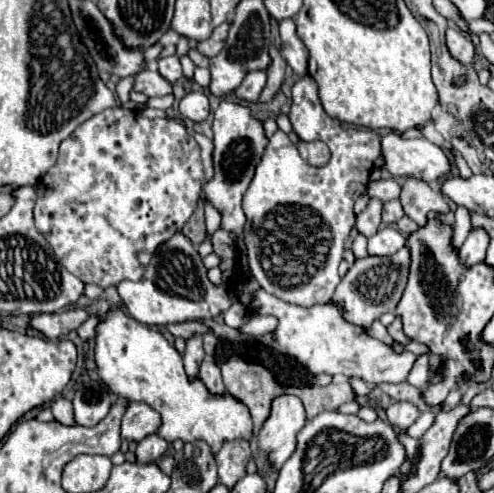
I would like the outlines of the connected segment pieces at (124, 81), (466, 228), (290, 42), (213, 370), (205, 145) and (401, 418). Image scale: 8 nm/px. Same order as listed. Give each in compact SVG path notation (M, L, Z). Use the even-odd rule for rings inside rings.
M134 76L128 78L122 78L116 86L116 93L121 103L125 103L130 100L130 91L134 85Z
M458 206L458 208L456 208L456 212L454 212L454 216L456 216L456 222L454 222L454 236L452 236L452 244L458 248L458 246L466 240L468 232L470 232L470 228L472 228L472 224L470 224L470 210L468 210L468 208Z
M292 18L280 22L280 38L282 38L280 50L282 50L284 60L290 64L290 68L298 76L306 76L308 74L308 50L304 42L298 38L296 24Z
M210 360L210 362L202 362L200 364L200 372L198 372L198 376L200 376L200 380L206 384L206 388L210 390L210 392L214 392L214 394L222 394L226 388L224 388L224 384L222 384L222 376L220 376L220 368L218 368L218 364L214 362L214 360Z
M195 133L194 134L195 140L199 144L201 148L201 157L203 161L203 167L204 167L204 172L205 172L205 182L207 183L210 181L215 172L214 172L214 166L213 166L213 141L207 137L205 137L202 134Z
M394 402L386 408L386 420L400 430L406 430L418 416L418 408L410 402Z

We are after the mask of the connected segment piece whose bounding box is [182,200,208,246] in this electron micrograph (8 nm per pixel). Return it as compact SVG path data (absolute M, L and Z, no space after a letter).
M202 200L198 202L198 208L194 210L194 216L184 224L182 232L192 240L194 246L200 246L206 240L208 232L206 232L206 224L204 224L204 202Z

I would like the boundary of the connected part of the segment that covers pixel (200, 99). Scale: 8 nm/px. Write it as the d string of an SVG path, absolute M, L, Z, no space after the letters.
M190 92L180 102L180 114L184 118L190 118L192 122L202 122L210 112L208 96L202 92Z

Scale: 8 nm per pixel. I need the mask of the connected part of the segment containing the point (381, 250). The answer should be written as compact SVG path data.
M382 228L372 238L368 238L368 254L372 256L392 256L406 244L406 236L396 228Z

